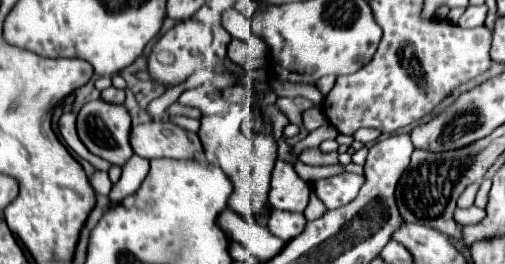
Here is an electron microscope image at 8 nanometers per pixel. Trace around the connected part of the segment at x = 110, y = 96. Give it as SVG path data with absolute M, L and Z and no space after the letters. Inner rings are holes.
M107 88L107 90L103 90L101 92L101 98L105 100L105 102L111 102L111 104L123 104L123 100L125 100L125 90L119 90L119 88Z

